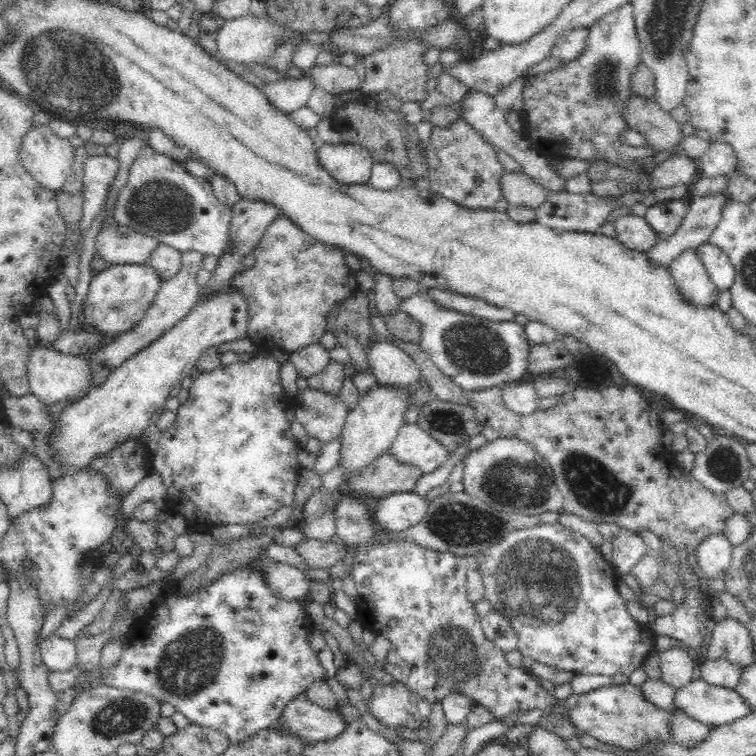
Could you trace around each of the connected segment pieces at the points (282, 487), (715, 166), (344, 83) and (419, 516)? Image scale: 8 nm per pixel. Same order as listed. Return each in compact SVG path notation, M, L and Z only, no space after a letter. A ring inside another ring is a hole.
M268 351L267 355L254 356L248 362L238 359L236 362L227 365L218 365L211 371L200 373L191 382L188 394L179 407L176 420L174 420L168 431L162 432L158 453L154 454L152 462L154 470L161 475L164 485L168 487L170 498L178 502L175 508L182 514L187 515L186 520L188 520L192 530L209 531L213 526L234 526L234 524L251 524L255 526L264 518L276 514L282 506L292 505L295 496L294 490L296 490L298 484L296 478L301 474L303 467L299 464L298 459L300 445L292 435L291 422L288 421L288 416L286 416L287 398L284 387L280 382L280 365L272 357L270 351Z
M712 141L699 160L700 175L706 178L731 174L737 163L737 154L729 144Z
M335 63L307 69L304 75L312 77L316 87L320 87L332 94L342 94L361 89L361 81L354 69L343 68Z
M415 491L380 497L374 508L374 521L387 531L403 532L418 526L428 512L429 500Z

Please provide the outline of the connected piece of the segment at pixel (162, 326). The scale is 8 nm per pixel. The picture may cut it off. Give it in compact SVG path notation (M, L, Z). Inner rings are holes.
M198 251L181 253L182 264L180 270L172 278L161 279L160 290L148 312L144 314L142 322L138 322L132 332L122 334L110 343L103 345L100 351L97 349L89 353L88 359L92 363L92 382L90 382L92 386L102 384L112 370L117 369L127 358L160 338L162 334L170 330L194 308L199 300L199 287L196 284L196 278L198 278L198 272L203 269L202 260L204 260L204 256L205 254Z

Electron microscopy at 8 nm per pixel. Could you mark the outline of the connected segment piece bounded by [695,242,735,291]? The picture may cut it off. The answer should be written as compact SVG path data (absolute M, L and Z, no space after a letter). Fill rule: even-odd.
M709 242L700 244L695 250L700 253L702 262L706 265L706 270L716 288L720 291L729 290L734 282L735 268L728 255Z

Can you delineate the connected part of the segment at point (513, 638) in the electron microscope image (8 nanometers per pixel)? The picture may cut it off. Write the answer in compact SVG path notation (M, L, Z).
M492 610L486 613L480 620L486 636L494 641L500 650L508 652L517 648L519 643L518 635L510 624L508 617L499 610Z

